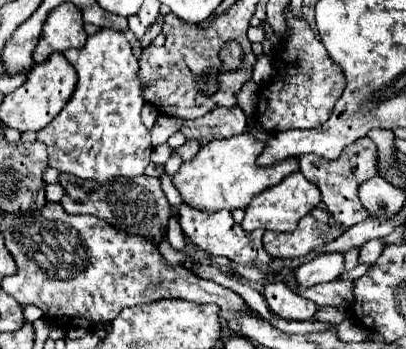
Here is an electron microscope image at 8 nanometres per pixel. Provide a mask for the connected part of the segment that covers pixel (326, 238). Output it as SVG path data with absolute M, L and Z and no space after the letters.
M303 216L299 220L299 226L295 232L289 234L279 234L279 232L265 232L263 234L263 250L271 258L279 260L293 260L293 258L303 258L317 248L333 242L343 234L343 228L337 224L327 224L327 232L321 230L321 224L311 216Z

